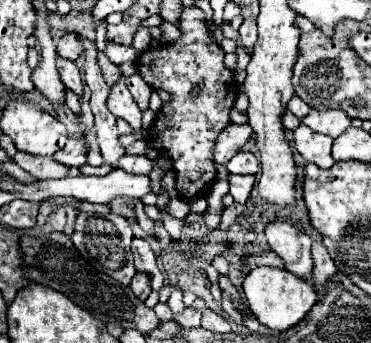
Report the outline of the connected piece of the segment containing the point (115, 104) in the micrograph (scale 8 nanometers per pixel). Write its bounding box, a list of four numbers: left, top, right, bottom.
[106,80,142,130]

